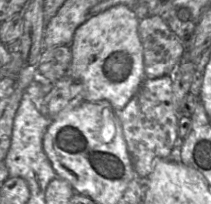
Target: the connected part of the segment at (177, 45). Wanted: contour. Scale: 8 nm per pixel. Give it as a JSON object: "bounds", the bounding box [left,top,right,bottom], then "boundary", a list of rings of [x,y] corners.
{"bounds":[138,17,186,78],"boundary":[[[161,17],[139,20],[138,33],[143,48],[145,78],[170,75],[183,61],[186,49]]]}

